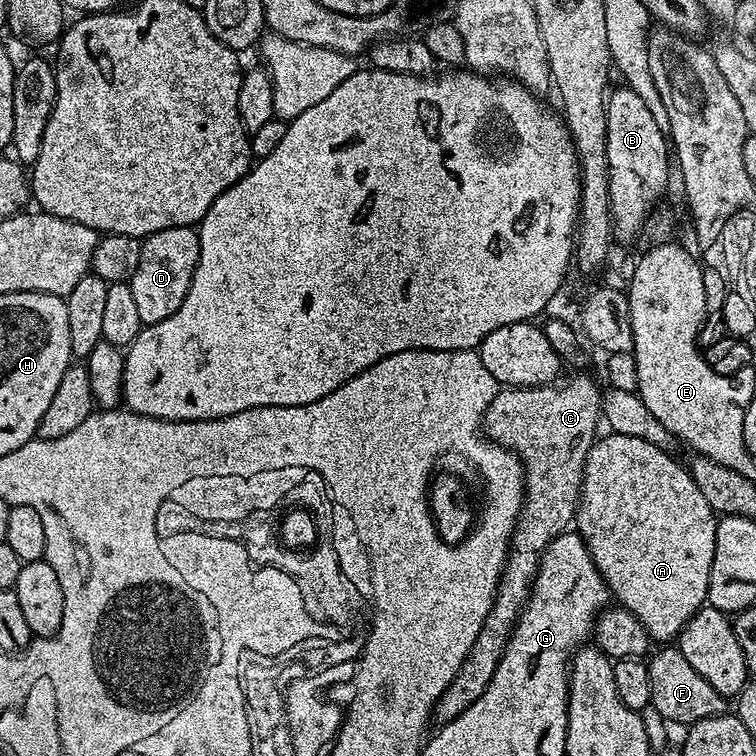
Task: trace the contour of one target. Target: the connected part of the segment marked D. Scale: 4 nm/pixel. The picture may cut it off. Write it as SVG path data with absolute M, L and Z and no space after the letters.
M192 226L158 230L141 243L138 270L134 270L130 281L141 325L162 322L162 318L170 318L182 306L198 266L199 253L200 234Z

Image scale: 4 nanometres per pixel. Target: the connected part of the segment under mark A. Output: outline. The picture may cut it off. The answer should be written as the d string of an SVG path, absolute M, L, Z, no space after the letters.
M605 435L597 439L586 458L574 528L590 550L590 558L594 558L594 566L602 574L615 603L634 614L653 641L672 642L694 613L705 607L718 516L710 502L702 498L702 490L698 490L691 471L671 460L667 451L640 438Z

